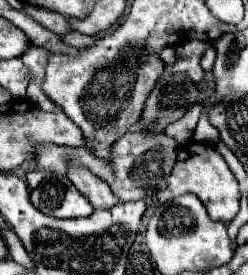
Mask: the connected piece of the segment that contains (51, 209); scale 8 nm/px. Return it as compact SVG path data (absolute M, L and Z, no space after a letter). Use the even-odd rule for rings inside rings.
M47 175L39 187L31 191L31 203L45 215L59 219L89 217L91 203L75 189L65 175Z

